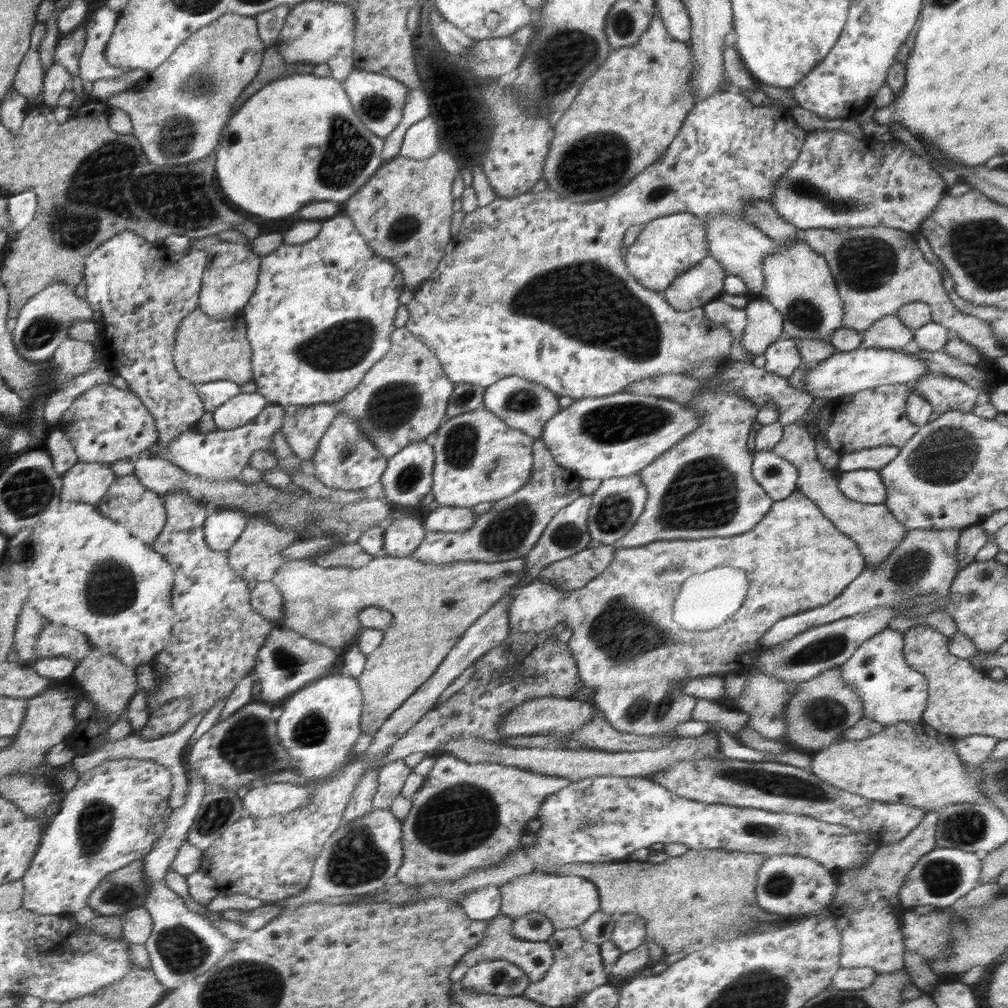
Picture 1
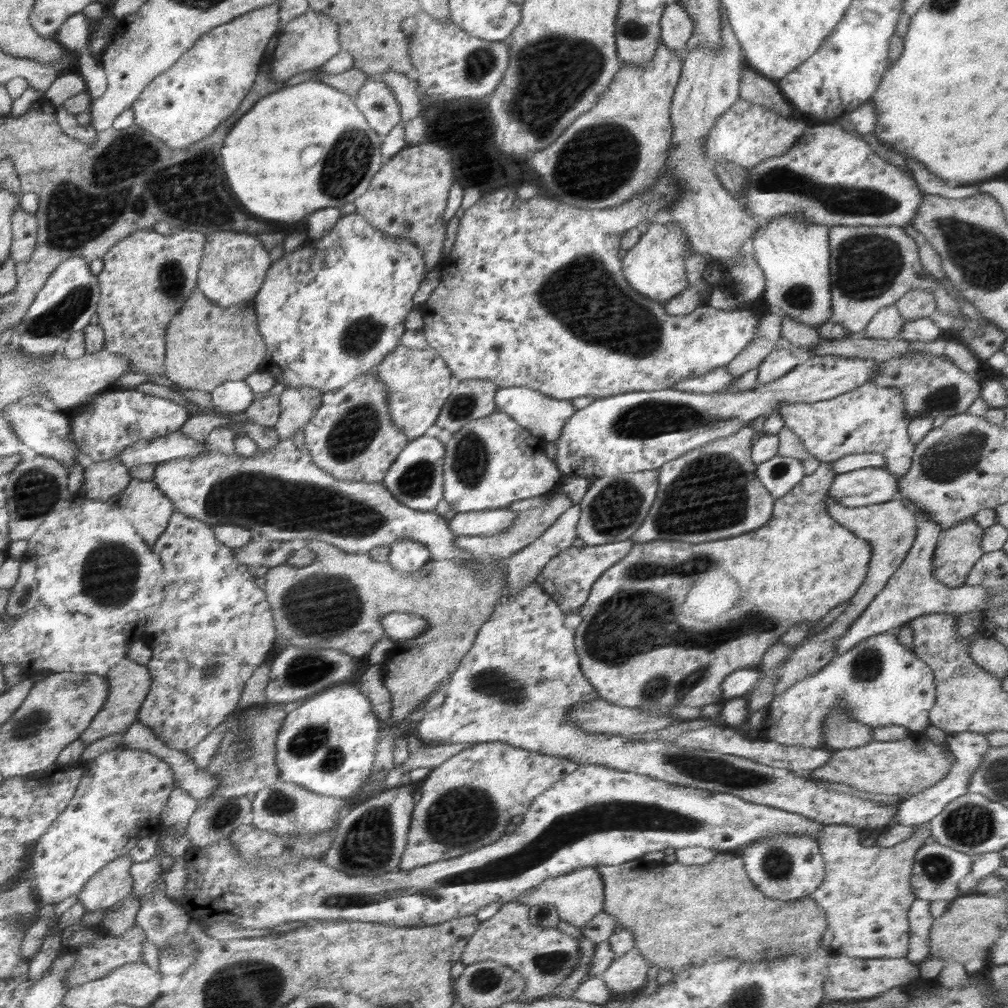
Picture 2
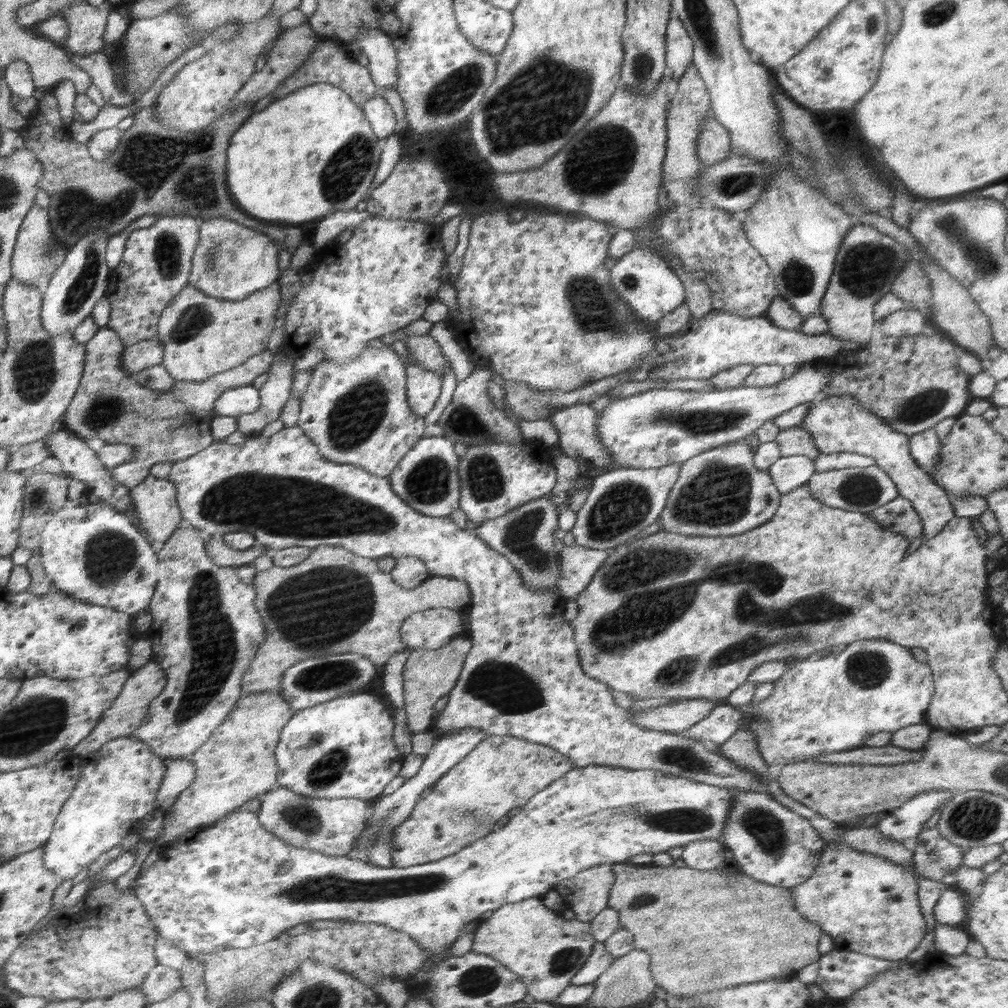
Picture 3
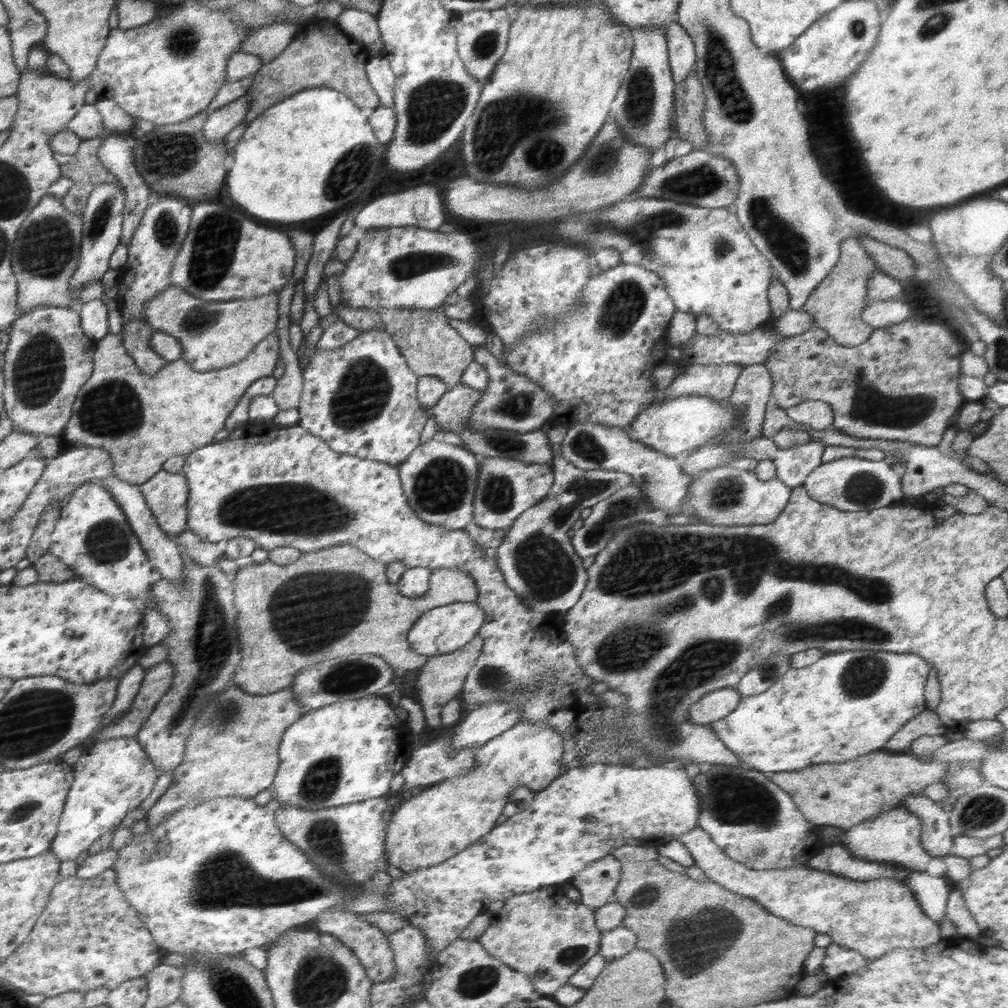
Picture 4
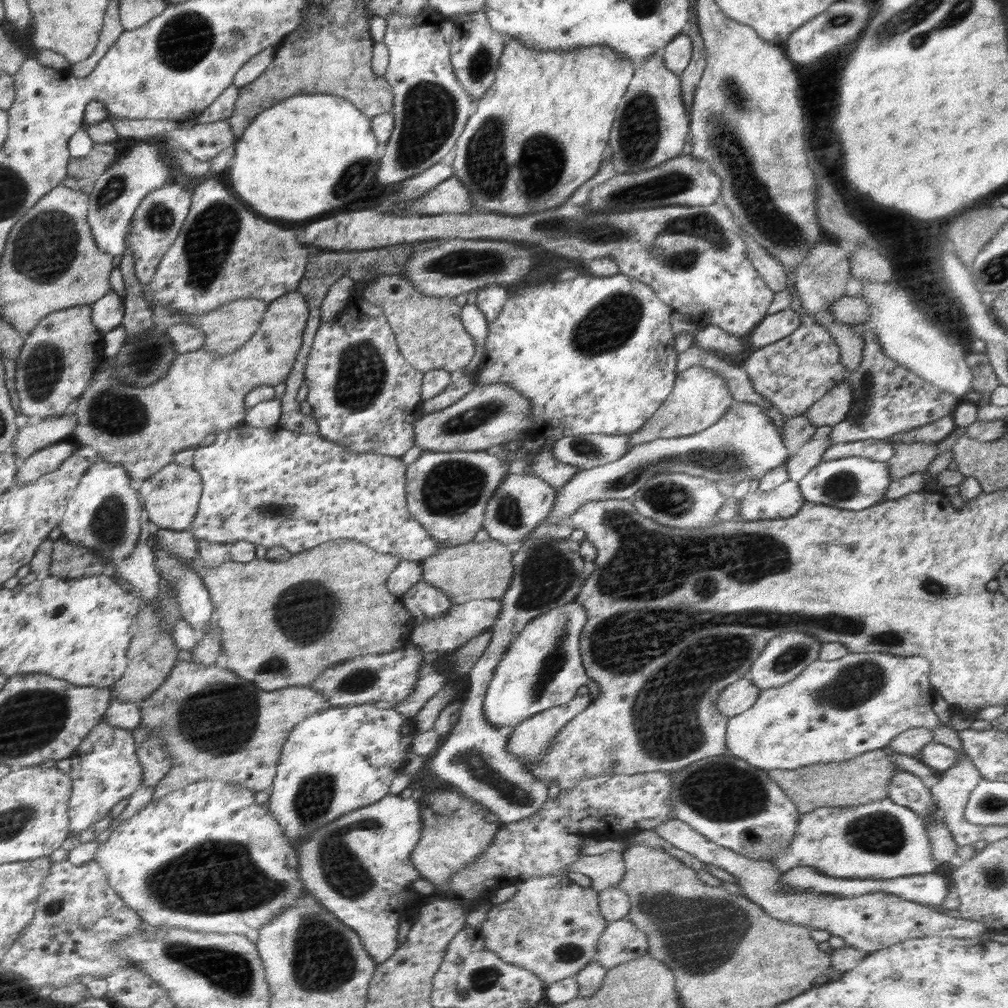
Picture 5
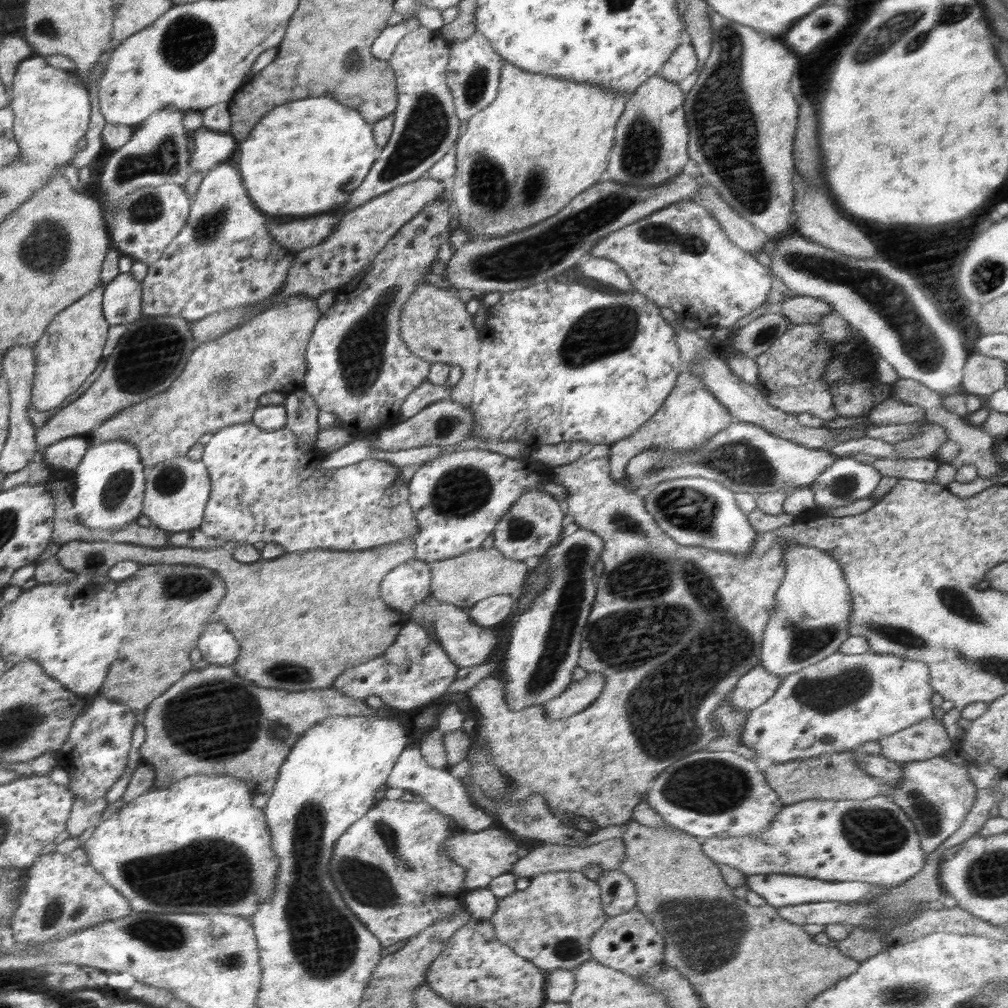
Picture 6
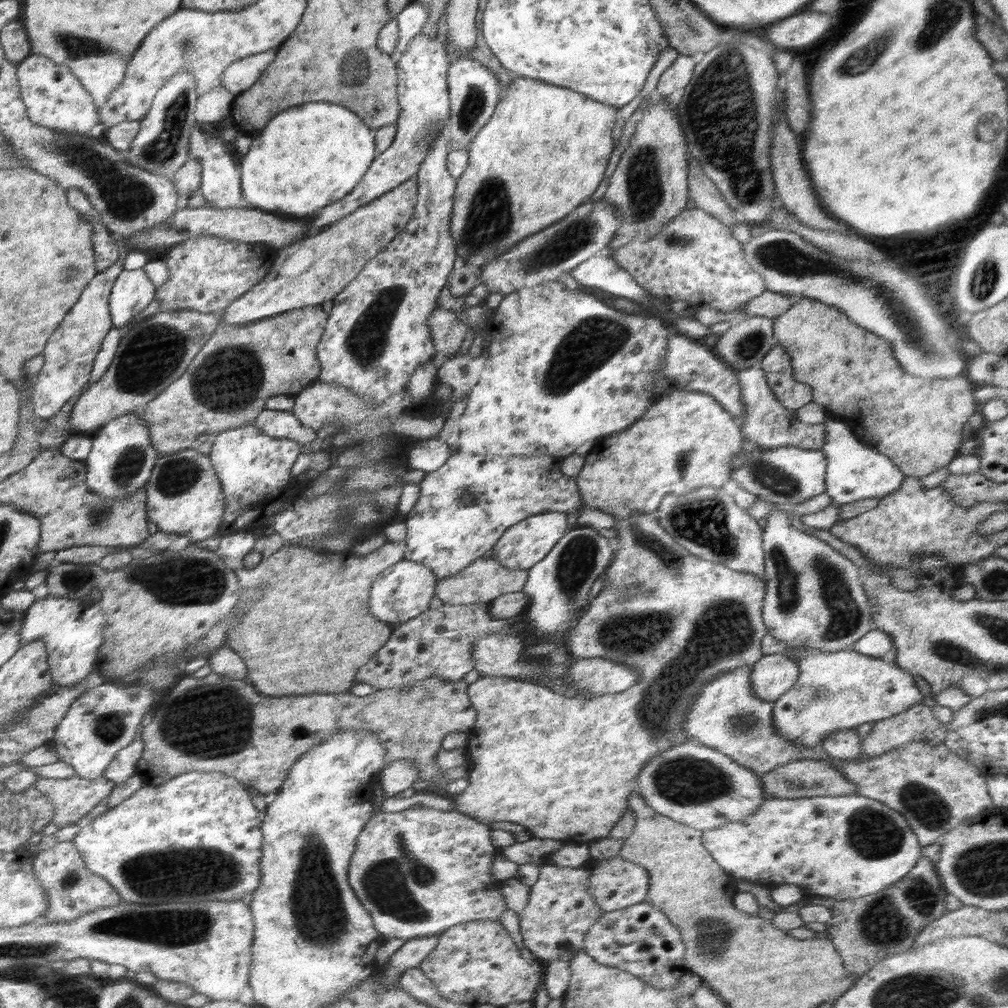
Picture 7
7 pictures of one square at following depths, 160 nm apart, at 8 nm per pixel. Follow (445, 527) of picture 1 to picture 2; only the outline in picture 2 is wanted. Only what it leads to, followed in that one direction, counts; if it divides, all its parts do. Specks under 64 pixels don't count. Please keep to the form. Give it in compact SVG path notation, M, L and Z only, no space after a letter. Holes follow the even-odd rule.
M502 507L483 511L456 513L449 522L449 529L462 537L492 536L507 531L519 512Z

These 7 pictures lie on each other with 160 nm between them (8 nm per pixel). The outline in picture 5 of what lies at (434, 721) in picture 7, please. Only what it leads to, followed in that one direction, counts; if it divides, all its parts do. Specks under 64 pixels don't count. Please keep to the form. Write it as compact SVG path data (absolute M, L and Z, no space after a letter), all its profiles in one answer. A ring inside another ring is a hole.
M187 661L178 662L168 678L154 690L154 694L138 704L141 721L139 726L132 730L136 745L141 745L148 737L156 737L170 750L173 758L173 768L162 781L155 785L152 800L160 800L175 790L202 780L215 779L220 782L231 782L244 786L248 790L254 790L255 793L271 788L277 773L282 747L290 731L303 718L330 708L327 703L328 701L311 685L289 686L284 689L266 691L230 671L222 662L212 666L202 666Z

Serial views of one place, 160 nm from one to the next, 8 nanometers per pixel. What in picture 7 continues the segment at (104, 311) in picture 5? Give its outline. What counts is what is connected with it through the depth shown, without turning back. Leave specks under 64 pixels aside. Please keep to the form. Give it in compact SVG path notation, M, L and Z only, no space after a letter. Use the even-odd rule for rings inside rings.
M143 269L123 270L109 296L109 311L115 328L122 329L133 322L154 295L155 286Z

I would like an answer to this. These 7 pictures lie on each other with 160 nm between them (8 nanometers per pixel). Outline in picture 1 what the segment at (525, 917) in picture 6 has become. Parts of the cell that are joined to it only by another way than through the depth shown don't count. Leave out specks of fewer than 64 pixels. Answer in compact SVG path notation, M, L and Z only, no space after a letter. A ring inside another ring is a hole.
M500 913L492 918L488 922L487 934L485 934L481 944L467 952L465 957L458 962L457 968L450 973L450 980L458 985L471 966L476 965L478 962L484 962L484 960L494 959L510 960L510 962L516 963L528 975L530 984L540 980L550 966L552 966L552 963L554 963L554 954L552 954L550 944L547 941L528 942L527 940L520 940L511 934L512 926L514 926L514 918L511 918L511 916Z

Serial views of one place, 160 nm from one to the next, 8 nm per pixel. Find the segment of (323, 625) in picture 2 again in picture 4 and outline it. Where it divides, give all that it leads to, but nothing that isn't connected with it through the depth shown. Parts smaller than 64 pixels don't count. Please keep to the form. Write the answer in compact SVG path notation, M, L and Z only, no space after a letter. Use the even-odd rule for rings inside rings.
M338 544L331 546L330 549L323 549L320 551L314 551L310 553L302 553L296 562L288 565L278 565L277 563L269 560L262 564L252 563L246 568L240 568L240 570L232 577L235 582L235 609L239 614L237 617L237 626L239 632L239 645L241 650L246 650L246 662L242 662L242 670L238 670L238 678L233 678L232 683L236 687L241 687L246 693L252 695L266 695L273 694L278 690L286 689L293 684L294 677L298 672L310 665L316 665L322 660L328 660L328 658L340 658L348 656L356 656L356 654L377 654L385 659L390 666L394 668L404 669L416 669L416 678L414 678L414 702L420 704L422 712L424 713L425 726L430 728L436 728L441 725L440 711L446 702L450 700L456 700L461 697L462 687L464 686L465 678L471 671L471 668L475 665L475 662L479 659L481 653L481 646L483 639L475 639L469 644L464 645L461 649L455 650L453 653L446 653L443 655L427 657L423 654L418 654L410 645L408 641L409 630L413 628L413 625L420 620L421 614L428 613L433 608L439 606L446 606L455 602L472 602L477 599L478 587L477 582L461 568L437 568L431 571L428 579L428 590L424 596L416 598L410 598L402 595L398 590L396 583L391 583L388 577L388 566L384 562L376 561L366 555L364 552L358 550L356 546L350 544Z

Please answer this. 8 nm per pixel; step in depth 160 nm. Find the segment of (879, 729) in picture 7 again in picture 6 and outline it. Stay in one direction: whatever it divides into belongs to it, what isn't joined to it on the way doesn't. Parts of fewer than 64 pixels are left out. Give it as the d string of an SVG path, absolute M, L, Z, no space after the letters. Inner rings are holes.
M934 715L884 736L878 742L882 747L880 756L899 763L938 757L954 746L943 721Z

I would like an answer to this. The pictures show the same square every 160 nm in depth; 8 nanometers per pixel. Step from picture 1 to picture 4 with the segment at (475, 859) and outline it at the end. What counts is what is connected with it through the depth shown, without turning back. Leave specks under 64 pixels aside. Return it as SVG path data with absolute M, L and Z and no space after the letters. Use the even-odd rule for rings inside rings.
M518 722L512 729L493 738L477 748L475 767L461 774L431 785L426 791L412 797L391 816L387 824L385 853L389 864L405 871L430 868L448 861L449 858L468 849L473 842L487 836L494 829L494 820L502 816L502 808L509 802L515 788L527 786L539 793L559 776L564 754L563 737L545 724L537 722Z

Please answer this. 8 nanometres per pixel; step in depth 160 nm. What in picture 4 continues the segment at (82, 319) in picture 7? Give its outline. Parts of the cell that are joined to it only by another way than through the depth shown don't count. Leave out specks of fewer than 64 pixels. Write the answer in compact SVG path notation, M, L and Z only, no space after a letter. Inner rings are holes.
M37 306L19 314L10 330L10 342L5 352L6 388L5 410L14 420L14 432L34 433L38 436L59 436L73 414L72 404L82 385L91 377L94 344L81 329L81 313L75 308L63 306Z

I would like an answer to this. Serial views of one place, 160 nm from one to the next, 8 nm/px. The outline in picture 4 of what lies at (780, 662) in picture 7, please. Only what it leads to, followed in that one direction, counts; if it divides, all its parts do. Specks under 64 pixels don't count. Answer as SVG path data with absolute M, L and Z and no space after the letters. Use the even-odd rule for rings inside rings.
M726 687L706 694L687 710L687 720L696 725L708 725L730 714L742 701L735 687Z

